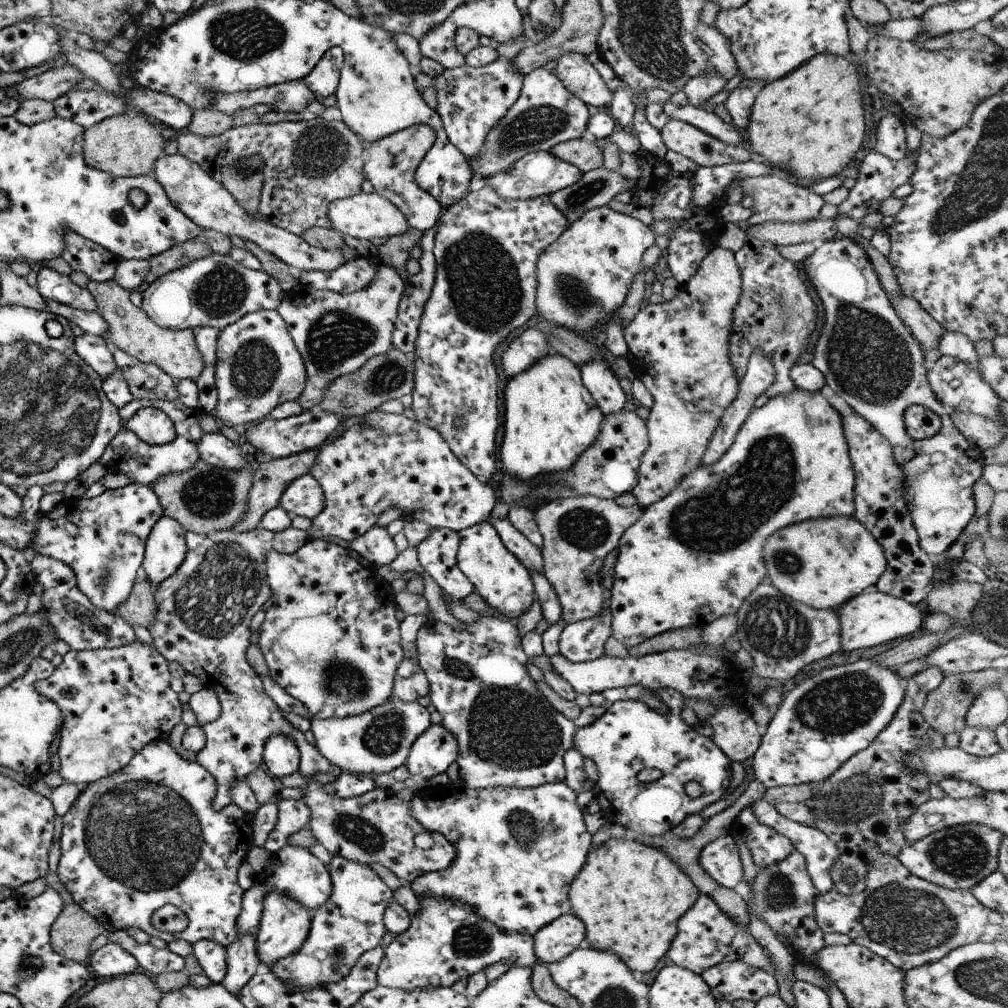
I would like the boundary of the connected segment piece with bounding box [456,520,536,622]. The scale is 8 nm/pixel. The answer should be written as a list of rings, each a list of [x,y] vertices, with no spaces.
[[[489,520],[457,533],[460,538],[458,554],[456,555],[458,568],[473,583],[475,591],[494,610],[512,618],[512,622],[517,621],[536,599],[531,572],[516,556],[508,552],[500,535]]]

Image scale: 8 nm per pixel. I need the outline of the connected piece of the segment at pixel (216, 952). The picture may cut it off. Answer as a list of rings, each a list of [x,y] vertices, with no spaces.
[[[208,939],[196,942],[192,948],[194,958],[200,963],[203,973],[210,979],[210,982],[221,983],[226,978],[226,948]]]

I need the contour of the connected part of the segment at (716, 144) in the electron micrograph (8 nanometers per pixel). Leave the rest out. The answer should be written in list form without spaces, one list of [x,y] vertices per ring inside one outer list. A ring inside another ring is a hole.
[[[670,118],[660,132],[667,150],[673,150],[690,158],[694,164],[701,167],[744,164],[752,160],[764,161],[764,158],[753,154],[747,146],[728,146],[684,120]]]

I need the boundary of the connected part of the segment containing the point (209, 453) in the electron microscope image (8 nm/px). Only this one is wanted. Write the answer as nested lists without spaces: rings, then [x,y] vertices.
[[[226,431],[204,433],[197,447],[201,460],[212,466],[226,470],[242,470],[249,466],[245,448],[234,444]]]

